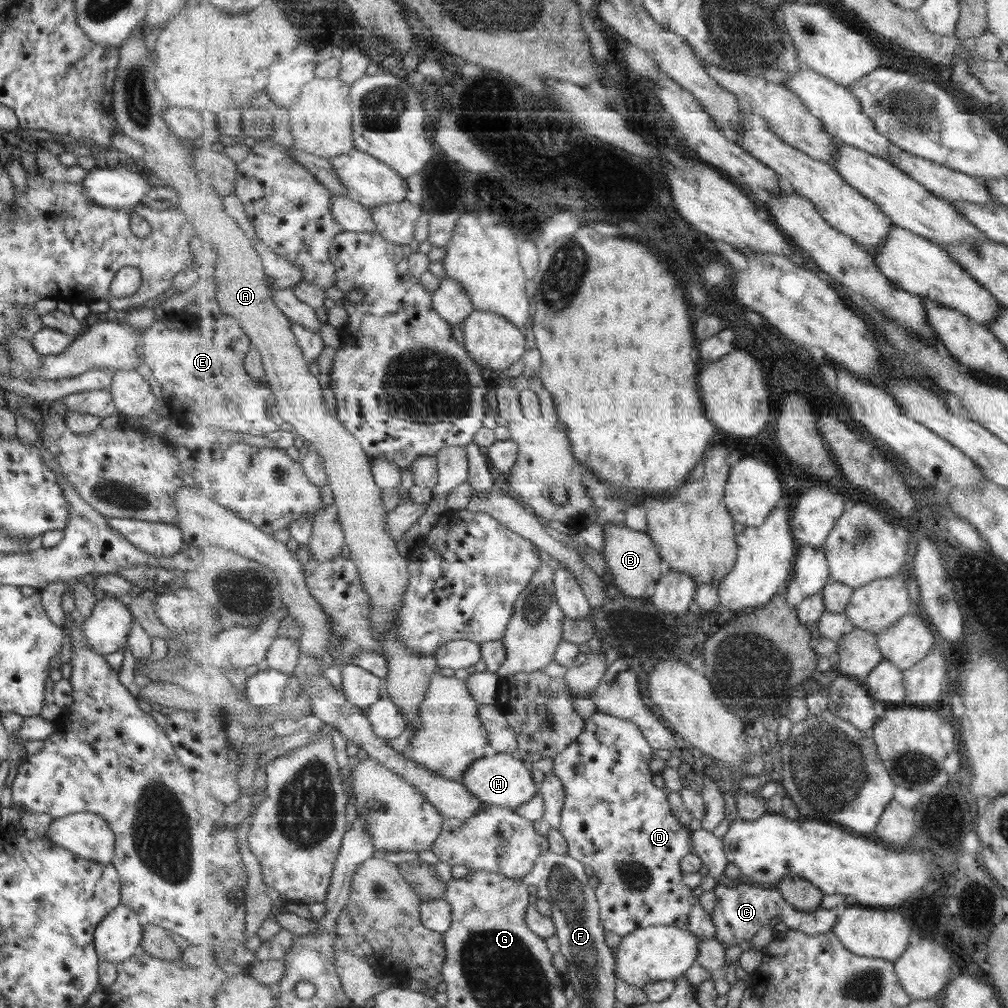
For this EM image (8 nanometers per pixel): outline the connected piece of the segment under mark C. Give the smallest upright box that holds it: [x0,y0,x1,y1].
[712,879,840,948]

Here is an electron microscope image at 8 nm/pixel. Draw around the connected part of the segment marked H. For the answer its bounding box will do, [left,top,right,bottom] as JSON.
[462,751,537,809]

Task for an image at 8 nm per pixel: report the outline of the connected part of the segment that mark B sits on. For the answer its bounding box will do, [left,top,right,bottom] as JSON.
[603,522,666,598]

